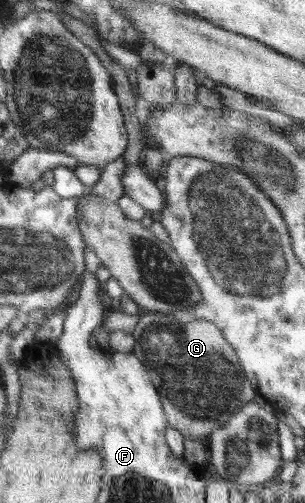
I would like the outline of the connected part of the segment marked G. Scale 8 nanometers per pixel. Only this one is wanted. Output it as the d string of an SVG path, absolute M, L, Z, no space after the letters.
M142 312L131 335L135 343L132 353L139 357L159 393L168 426L187 440L207 441L216 428L221 428L232 414L255 398L254 388L240 367L235 349L229 346L215 323L207 320L182 323L175 320L172 314Z

